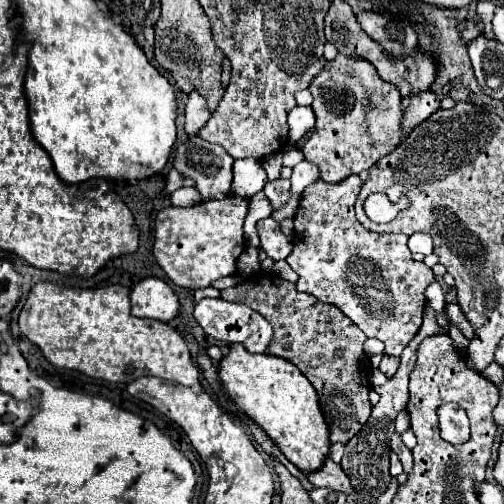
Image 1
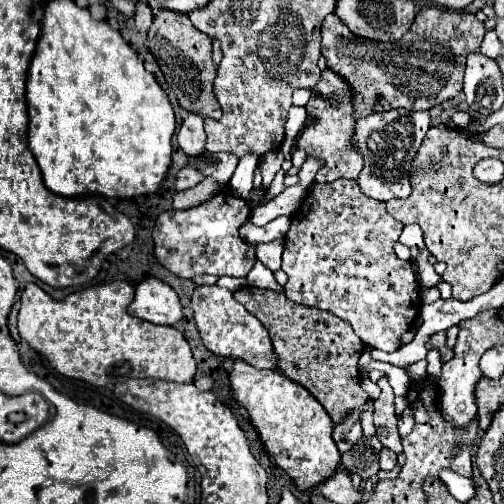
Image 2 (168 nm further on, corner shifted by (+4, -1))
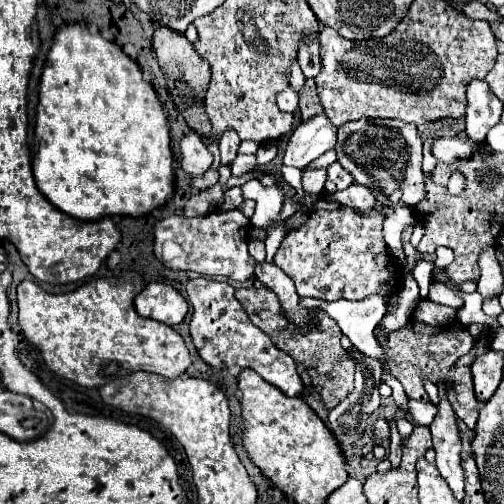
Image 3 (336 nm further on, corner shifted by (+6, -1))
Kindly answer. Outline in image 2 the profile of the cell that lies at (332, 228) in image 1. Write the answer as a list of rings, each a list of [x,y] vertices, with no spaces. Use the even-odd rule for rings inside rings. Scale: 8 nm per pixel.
[[[355,180],[315,182],[309,188],[303,206],[295,212],[285,236],[281,266],[289,276],[285,296],[297,304],[333,312],[341,320],[347,320],[365,344],[383,352],[395,352],[399,348],[399,338],[413,326],[421,304],[421,286],[413,272],[413,264],[399,260],[393,250],[401,230],[403,224],[385,212],[383,202],[365,196]]]

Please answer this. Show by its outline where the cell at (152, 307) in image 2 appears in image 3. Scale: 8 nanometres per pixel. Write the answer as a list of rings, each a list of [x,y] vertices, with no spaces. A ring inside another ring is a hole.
[[[151,282],[135,298],[135,310],[143,318],[153,318],[167,326],[177,326],[187,316],[189,306],[173,286]]]

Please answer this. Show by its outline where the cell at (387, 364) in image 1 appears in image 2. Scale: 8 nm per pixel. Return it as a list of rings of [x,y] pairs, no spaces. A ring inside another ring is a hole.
[[[383,376],[379,382],[381,388],[381,396],[375,400],[375,428],[377,428],[377,436],[381,440],[381,444],[389,450],[393,450],[395,454],[401,454],[401,438],[397,432],[397,416],[395,416],[395,394],[393,388],[389,384],[389,378]]]

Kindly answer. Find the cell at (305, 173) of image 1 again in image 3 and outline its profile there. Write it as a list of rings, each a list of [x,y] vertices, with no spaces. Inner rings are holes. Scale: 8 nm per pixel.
[[[317,114],[309,120],[299,122],[287,142],[283,164],[305,168],[323,152],[335,148],[337,131],[338,128],[327,120],[325,114]]]

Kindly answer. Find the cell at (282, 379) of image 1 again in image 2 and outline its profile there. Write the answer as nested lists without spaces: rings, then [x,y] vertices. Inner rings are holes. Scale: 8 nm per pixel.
[[[243,360],[233,362],[229,382],[233,398],[249,412],[263,446],[273,454],[275,464],[295,480],[299,490],[321,484],[337,470],[341,454],[331,438],[333,422],[301,384],[287,380],[279,370],[257,370]]]

